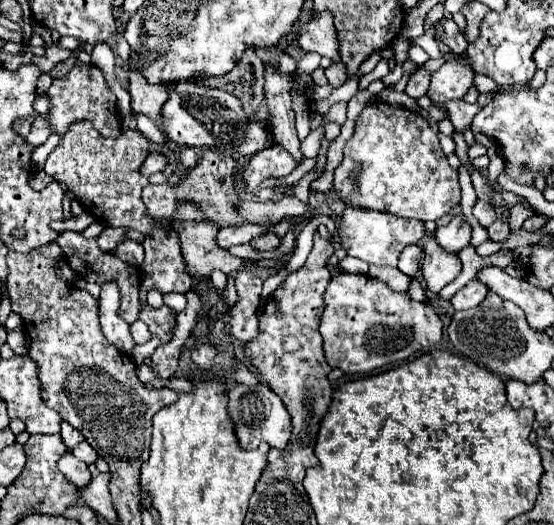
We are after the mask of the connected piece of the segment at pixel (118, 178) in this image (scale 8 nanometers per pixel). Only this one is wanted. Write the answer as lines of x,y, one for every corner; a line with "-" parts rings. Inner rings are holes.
77,122
63,136
63,142
49,154
43,170
73,190
85,210
95,214
95,220
107,226
125,226
149,234
149,230
153,230
153,218
145,214
145,204
141,200
141,190
149,180
139,174
139,166
147,156
149,140
139,130
127,128
117,138
105,138
91,122

